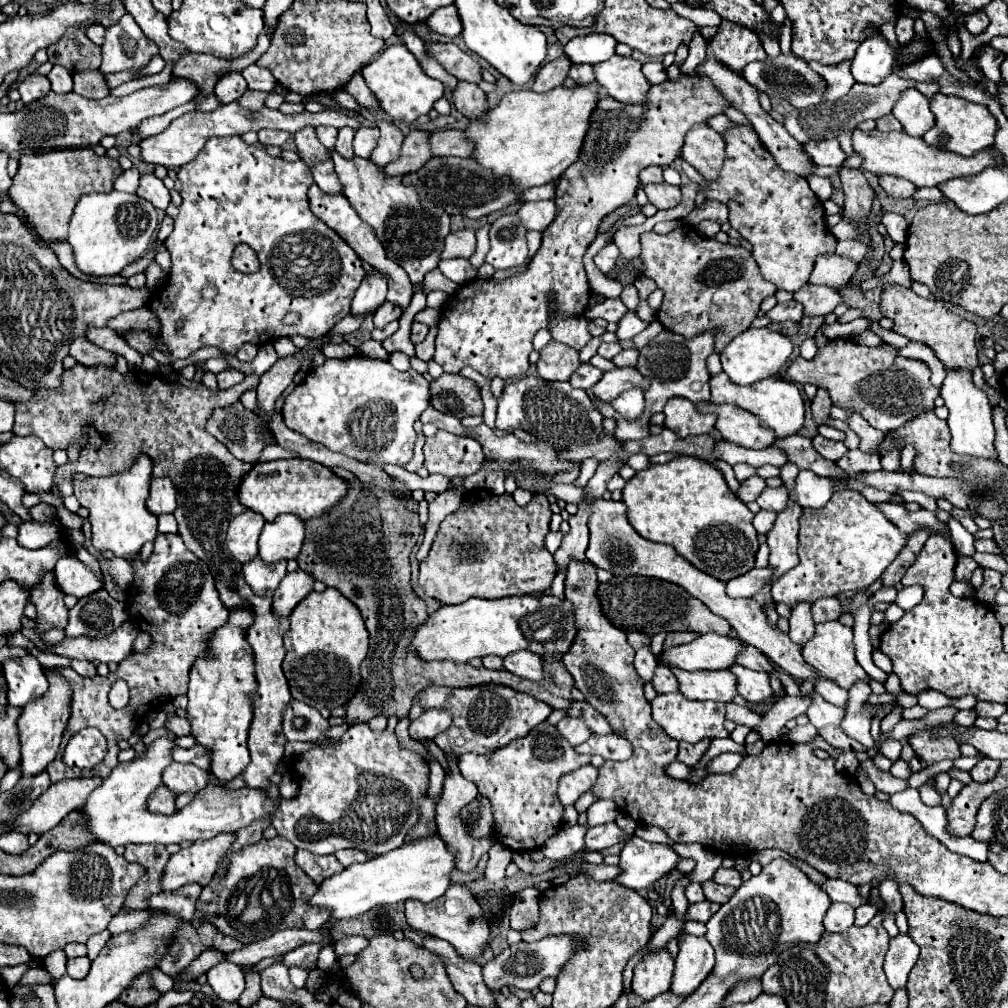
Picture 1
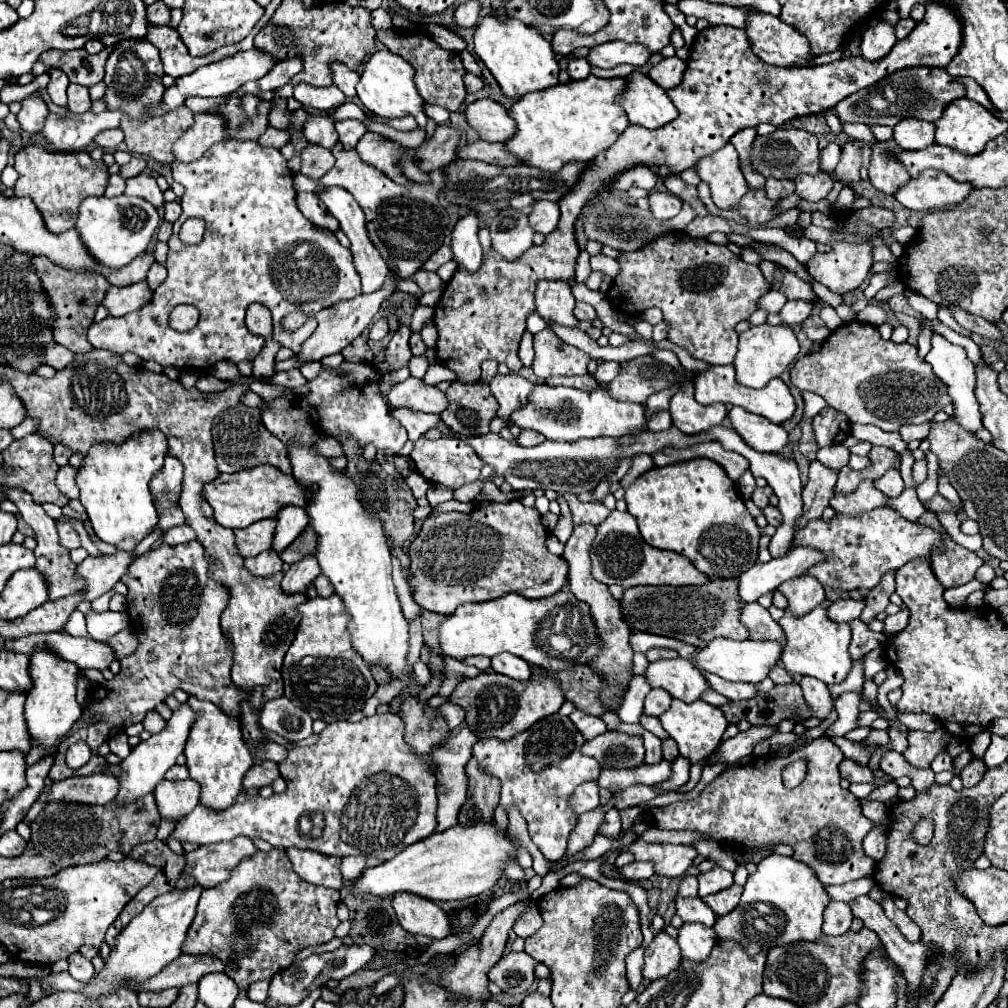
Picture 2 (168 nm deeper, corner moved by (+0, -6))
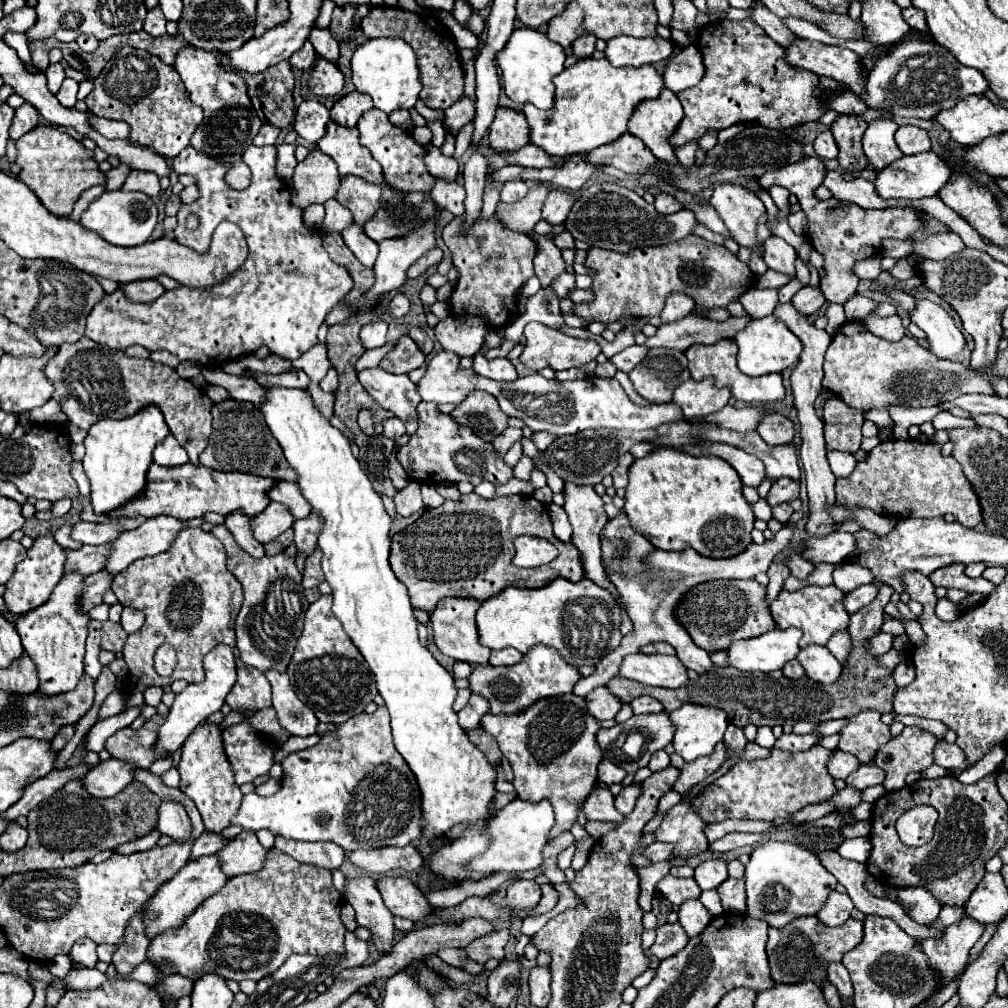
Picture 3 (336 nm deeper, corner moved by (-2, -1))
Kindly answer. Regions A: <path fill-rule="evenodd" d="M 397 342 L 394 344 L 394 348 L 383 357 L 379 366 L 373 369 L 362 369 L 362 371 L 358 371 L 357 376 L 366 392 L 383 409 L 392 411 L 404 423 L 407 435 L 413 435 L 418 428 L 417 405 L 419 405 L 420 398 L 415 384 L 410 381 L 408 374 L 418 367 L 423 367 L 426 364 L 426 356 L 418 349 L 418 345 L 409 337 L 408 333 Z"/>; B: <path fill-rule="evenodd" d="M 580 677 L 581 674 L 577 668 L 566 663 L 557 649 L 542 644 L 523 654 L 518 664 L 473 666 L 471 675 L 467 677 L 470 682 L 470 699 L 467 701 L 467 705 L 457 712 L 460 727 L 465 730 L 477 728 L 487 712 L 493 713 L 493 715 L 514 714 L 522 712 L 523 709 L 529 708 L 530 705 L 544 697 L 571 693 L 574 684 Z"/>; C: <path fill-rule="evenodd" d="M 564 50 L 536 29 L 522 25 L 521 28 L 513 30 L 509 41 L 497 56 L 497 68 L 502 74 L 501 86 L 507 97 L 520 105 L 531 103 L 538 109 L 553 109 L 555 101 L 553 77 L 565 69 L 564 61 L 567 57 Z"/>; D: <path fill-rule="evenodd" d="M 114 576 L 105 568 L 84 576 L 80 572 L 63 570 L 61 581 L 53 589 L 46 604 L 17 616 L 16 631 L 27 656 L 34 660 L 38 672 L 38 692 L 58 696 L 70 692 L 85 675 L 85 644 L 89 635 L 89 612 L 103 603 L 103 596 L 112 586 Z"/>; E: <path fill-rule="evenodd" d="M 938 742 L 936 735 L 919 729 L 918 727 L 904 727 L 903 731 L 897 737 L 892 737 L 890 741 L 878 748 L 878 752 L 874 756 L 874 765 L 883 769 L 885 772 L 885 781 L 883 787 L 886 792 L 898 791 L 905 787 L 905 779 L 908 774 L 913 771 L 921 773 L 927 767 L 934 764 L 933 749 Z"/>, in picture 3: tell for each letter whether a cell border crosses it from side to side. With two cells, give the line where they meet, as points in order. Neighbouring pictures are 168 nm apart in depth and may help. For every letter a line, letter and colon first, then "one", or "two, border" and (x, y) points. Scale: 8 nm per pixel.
A: two, border (379, 365), (390, 372), (407, 374)
B: two, border (471, 692), (480, 694), (486, 700), (489, 711)
C: one
D: two, border (85, 576), (80, 607), (88, 612)
E: one

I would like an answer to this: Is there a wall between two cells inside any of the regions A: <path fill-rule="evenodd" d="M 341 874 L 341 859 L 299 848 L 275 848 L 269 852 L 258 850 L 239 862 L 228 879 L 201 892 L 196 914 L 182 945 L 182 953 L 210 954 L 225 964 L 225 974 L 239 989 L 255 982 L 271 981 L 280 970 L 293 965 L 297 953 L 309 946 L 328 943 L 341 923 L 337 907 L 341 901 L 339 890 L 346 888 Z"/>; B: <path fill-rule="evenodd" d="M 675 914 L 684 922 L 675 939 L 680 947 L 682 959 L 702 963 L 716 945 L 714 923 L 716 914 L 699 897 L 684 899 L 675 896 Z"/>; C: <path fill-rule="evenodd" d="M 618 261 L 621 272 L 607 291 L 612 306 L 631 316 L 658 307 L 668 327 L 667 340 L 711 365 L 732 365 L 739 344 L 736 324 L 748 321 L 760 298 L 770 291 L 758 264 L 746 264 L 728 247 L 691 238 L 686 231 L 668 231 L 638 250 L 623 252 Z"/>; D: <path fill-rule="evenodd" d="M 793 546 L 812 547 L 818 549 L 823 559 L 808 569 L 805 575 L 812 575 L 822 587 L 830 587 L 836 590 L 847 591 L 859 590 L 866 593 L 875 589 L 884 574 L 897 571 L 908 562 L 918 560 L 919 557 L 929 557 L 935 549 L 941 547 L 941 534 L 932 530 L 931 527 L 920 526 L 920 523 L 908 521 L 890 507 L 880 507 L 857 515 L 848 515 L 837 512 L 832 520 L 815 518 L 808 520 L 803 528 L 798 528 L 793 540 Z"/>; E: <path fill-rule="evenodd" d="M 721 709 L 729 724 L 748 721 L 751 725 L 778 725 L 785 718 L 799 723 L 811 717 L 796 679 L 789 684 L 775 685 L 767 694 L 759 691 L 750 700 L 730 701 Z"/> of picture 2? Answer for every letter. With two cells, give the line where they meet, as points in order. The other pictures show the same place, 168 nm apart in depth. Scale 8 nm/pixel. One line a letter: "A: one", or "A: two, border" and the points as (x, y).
A: two, border (285, 849), (292, 868), (305, 881), (335, 888), (338, 891)
B: two, border (684, 923), (697, 921), (712, 927)
C: one
D: one
E: one

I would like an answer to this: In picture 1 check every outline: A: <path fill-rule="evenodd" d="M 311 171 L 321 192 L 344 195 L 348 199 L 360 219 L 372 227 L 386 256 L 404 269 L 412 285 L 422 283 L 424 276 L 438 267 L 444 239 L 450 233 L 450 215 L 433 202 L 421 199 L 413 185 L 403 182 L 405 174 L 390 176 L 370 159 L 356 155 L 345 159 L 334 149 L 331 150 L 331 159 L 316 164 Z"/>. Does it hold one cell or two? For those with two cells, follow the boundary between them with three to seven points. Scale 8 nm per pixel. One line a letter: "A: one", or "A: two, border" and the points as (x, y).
A: two, border (331, 159), (335, 174), (342, 186), (343, 194)

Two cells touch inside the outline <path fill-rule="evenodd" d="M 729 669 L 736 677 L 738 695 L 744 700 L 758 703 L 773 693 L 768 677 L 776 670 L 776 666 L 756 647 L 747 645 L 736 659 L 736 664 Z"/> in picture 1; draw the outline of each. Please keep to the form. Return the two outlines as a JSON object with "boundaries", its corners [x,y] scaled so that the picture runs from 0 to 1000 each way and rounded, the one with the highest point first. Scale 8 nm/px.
{"boundaries":[[[[741,640],[737,647],[733,649],[730,658],[735,659],[735,661],[738,661],[743,665],[754,667],[765,668],[770,665],[770,661],[768,661],[767,657],[762,654],[762,651],[756,649],[754,645],[751,645],[750,642],[745,640]]],[[[728,659],[724,663],[731,675],[732,689],[744,697],[752,697],[763,692],[767,688],[764,681],[763,668],[743,665],[735,659]]]]}

